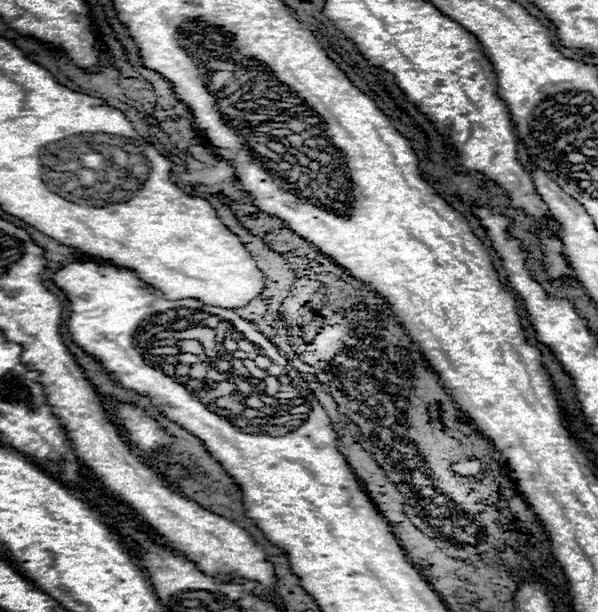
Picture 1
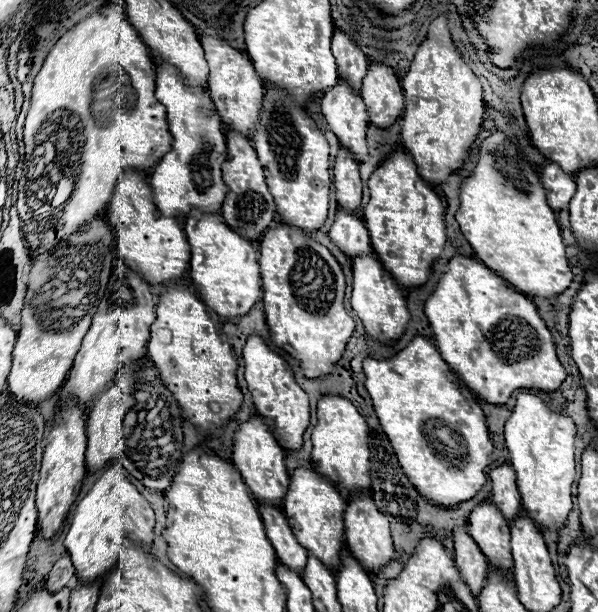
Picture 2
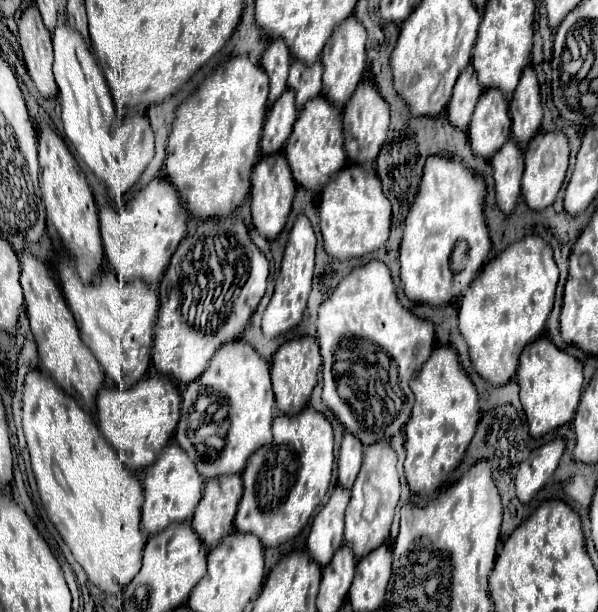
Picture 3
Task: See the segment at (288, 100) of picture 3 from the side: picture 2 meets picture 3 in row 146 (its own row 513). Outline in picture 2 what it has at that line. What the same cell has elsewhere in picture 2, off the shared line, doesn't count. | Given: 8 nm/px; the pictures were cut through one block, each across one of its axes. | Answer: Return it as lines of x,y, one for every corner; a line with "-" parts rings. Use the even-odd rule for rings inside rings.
260,504
260,516
264,520
266,536
276,548
280,564
288,564
288,568
300,574
300,568
304,568
304,560
308,560
308,552
294,538
284,512
280,508

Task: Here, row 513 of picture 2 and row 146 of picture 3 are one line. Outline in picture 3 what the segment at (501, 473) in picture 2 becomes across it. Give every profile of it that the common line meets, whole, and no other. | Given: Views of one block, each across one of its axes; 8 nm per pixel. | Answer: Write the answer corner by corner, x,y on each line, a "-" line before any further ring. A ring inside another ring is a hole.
510,138
496,156
490,160
494,170
494,182
496,182
496,200
502,212
510,214
518,202
520,196
520,180
524,172
524,158
522,148

